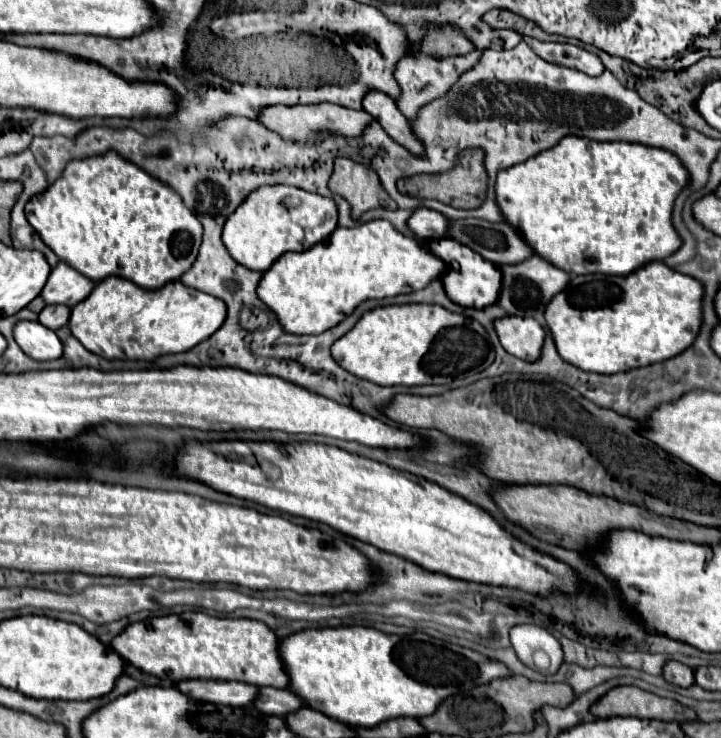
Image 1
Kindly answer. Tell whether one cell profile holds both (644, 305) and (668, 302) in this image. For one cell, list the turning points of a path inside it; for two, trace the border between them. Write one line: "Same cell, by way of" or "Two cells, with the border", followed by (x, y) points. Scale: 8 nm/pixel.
Same cell, by way of (658, 292), (663, 297)

